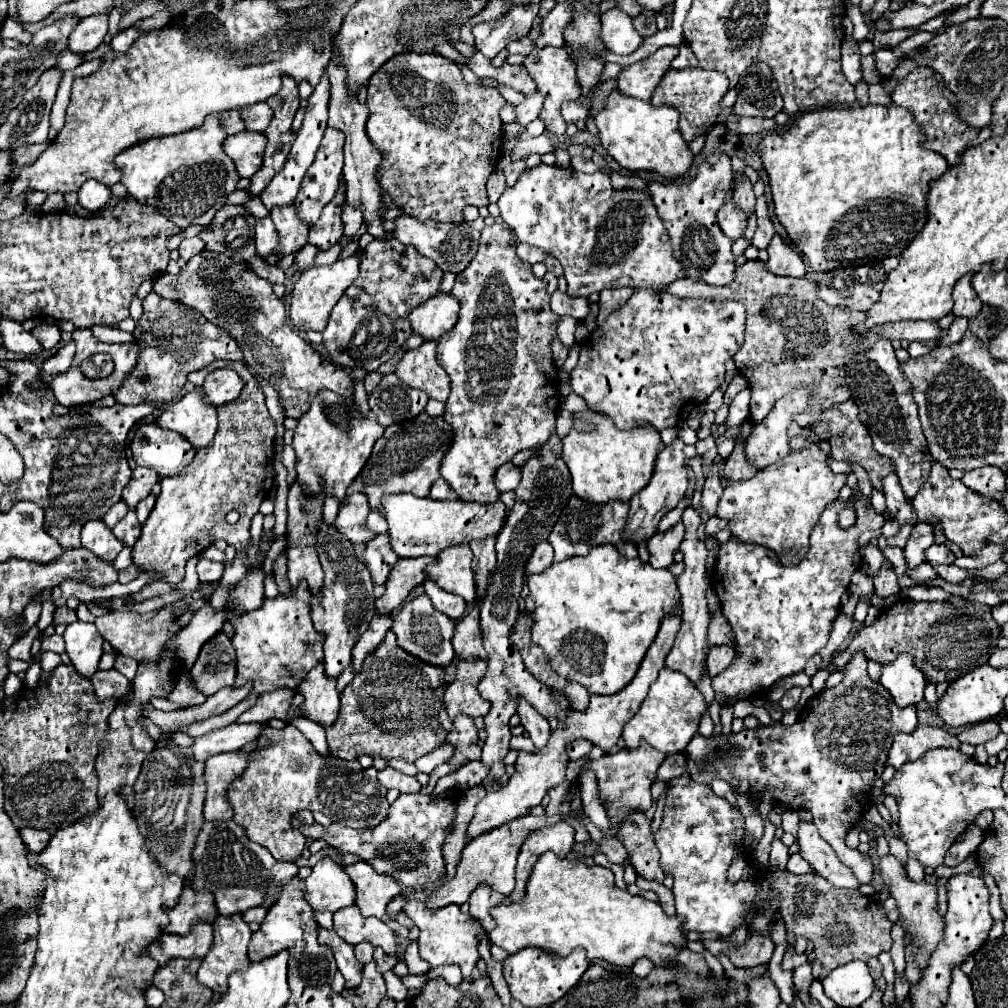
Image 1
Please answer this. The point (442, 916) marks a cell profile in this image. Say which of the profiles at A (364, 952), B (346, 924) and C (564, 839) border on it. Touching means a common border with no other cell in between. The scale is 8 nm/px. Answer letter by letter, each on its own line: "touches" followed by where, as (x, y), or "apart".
A: apart
B: apart
C: apart

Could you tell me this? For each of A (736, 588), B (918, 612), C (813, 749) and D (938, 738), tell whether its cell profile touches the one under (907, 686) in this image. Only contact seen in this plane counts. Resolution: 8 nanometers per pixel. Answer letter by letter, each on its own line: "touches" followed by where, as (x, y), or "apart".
A: apart
B: touches (914, 662)
C: touches (893, 698)
D: apart

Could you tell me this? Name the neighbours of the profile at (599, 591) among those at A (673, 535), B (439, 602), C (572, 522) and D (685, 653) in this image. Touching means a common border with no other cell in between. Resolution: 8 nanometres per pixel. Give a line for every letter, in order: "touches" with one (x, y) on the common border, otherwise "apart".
A: touches (656, 567)
B: apart
C: touches (587, 552)
D: touches (677, 590)

